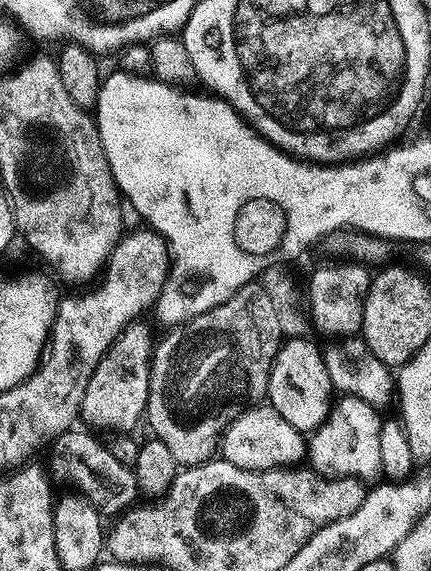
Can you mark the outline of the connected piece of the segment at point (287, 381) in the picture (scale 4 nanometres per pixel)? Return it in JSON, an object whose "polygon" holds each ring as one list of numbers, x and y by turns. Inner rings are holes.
{"polygon":[[289,339,278,346,276,354,272,356,273,367,269,371,269,393,267,396,268,406,287,421,287,425,295,425,295,429,302,433,312,433,325,423,330,410,335,402,335,388,331,377,327,373,325,356,322,348,317,348,309,339]]}

